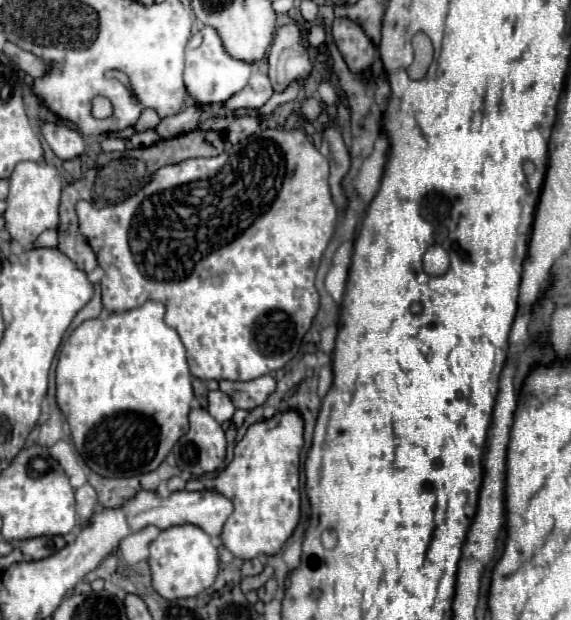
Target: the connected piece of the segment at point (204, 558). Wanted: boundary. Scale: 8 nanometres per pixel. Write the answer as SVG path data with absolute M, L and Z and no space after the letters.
M174 525L164 529L158 539L150 545L150 557L148 557L150 569L152 569L152 587L164 597L164 599L182 599L182 597L196 597L204 589L208 589L216 575L218 575L218 547L212 543L210 535L204 533L196 525Z

